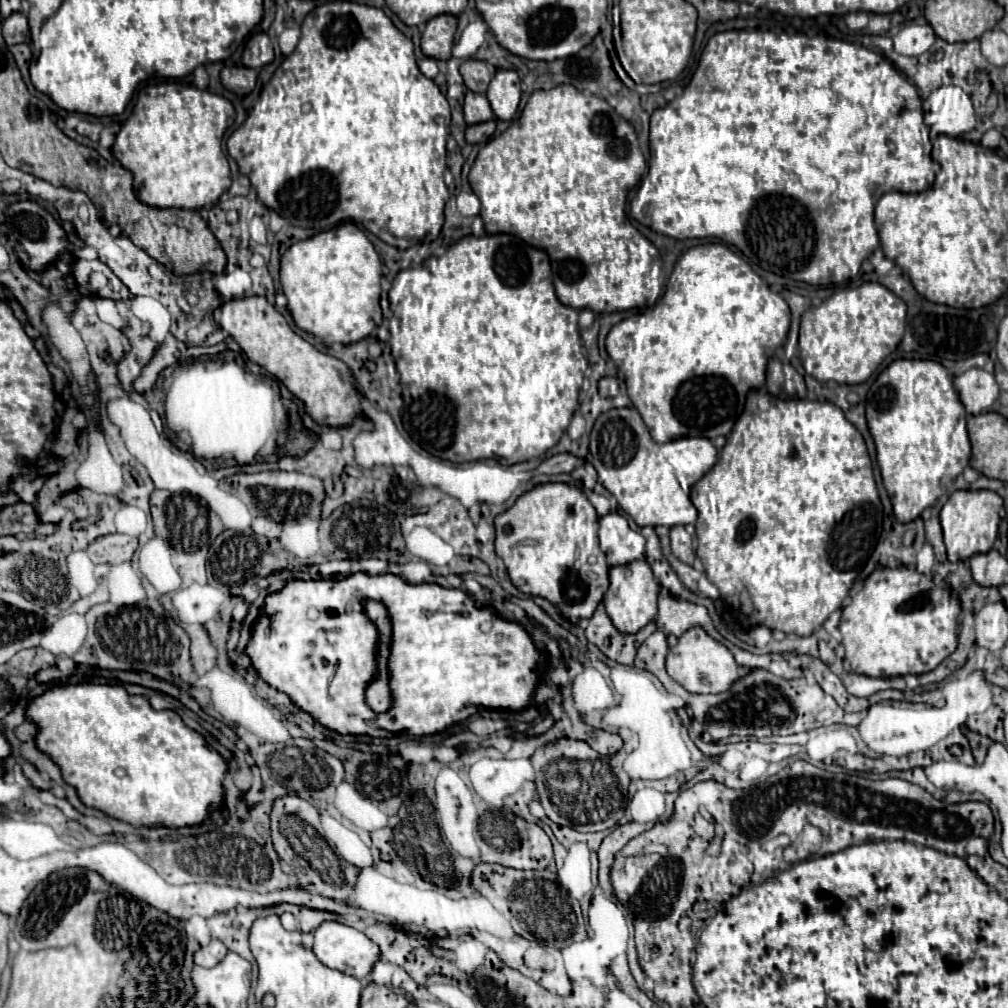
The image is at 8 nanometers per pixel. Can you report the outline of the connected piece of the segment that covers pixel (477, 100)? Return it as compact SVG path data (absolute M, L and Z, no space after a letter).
M466 91L466 101L464 101L464 119L468 125L474 125L474 123L484 123L484 121L490 121L494 119L494 113L492 113L492 107L488 103L488 99L480 93L472 93L472 91Z

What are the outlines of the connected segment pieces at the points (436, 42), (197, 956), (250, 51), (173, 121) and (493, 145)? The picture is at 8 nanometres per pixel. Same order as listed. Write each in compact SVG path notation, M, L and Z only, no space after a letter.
M438 15L430 19L422 33L422 43L420 43L422 53L432 59L450 59L454 33L456 33L454 15Z
M212 939L208 945L202 945L196 953L194 953L194 963L200 967L214 967L220 959L224 959L224 955L228 953L226 945L218 939Z
M264 32L251 35L246 42L246 49L242 53L242 63L246 67L258 69L271 63L274 59L274 50L269 36Z
M180 83L146 85L138 91L132 115L116 135L112 155L134 175L134 191L142 203L196 211L214 205L232 183L222 153L222 135L232 117L232 103L210 91Z
M558 85L550 91L534 91L522 111L522 115L498 137L490 139L478 153L468 181L470 187L474 191L474 195L480 199L482 209L480 209L480 217L484 221L484 229L490 235L496 233L508 233L514 235L518 239L522 239L524 243L530 243L532 247L538 247L542 251L546 251L550 265L552 265L552 277L554 277L554 289L558 295L558 301L562 305L574 307L574 309L590 309L594 313L614 313L614 311L626 311L626 309L634 309L634 307L646 307L646 305L654 305L662 293L664 287L664 271L660 255L656 251L656 247L638 233L636 227L630 225L628 217L626 217L626 197L628 197L628 189L632 189L647 171L647 162L640 151L636 133L632 129L632 125L622 119L604 99L596 97L596 95L584 95L580 93L576 87L572 85Z

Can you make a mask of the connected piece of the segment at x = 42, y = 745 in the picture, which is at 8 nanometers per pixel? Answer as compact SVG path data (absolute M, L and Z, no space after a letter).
M78 683L78 685L56 685L46 689L40 697L34 697L28 703L26 709L26 719L30 719L32 723L38 723L38 739L34 739L38 743L38 749L46 755L50 755L50 759L54 759L54 763L58 763L60 771L62 771L62 779L66 779L68 785L72 785L80 797L80 801L86 807L96 807L100 811L104 811L108 817L120 819L120 821L128 821L132 825L166 825L166 827L184 827L184 825L198 825L208 817L208 807L220 807L222 799L224 799L224 789L222 789L222 779L226 773L226 763L224 759L206 745L204 737L192 729L188 729L182 719L178 717L178 713L174 711L156 711L150 707L146 697L140 695L128 695L126 689L122 685L94 685L94 683Z

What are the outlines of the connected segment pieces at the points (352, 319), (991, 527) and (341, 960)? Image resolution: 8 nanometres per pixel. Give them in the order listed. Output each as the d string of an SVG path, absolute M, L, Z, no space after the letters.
M342 223L330 231L318 233L312 239L294 243L280 261L281 290L288 299L288 309L294 317L294 323L324 343L358 343L366 339L384 317L380 306L382 279L382 261L372 247L370 239L354 223Z
M956 491L950 495L946 505L940 511L940 523L944 533L944 545L948 551L950 563L968 561L976 553L986 553L992 549L998 535L998 511L1002 499L994 491Z
M326 921L322 923L316 931L314 931L314 953L316 957L328 965L330 969L336 969L336 971L342 971L346 975L352 975L356 979L364 979L368 977L368 973L372 971L374 963L380 959L380 951L378 951L378 945L368 939L364 933L348 927L348 925L342 925L342 923L334 923L334 921Z

